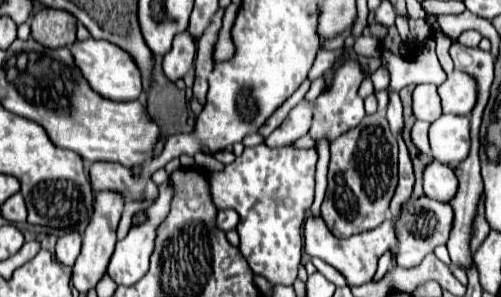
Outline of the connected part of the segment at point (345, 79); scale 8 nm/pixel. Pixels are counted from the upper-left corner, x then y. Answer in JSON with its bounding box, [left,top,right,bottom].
[310,61,366,141]

